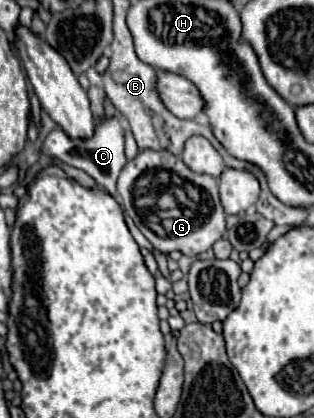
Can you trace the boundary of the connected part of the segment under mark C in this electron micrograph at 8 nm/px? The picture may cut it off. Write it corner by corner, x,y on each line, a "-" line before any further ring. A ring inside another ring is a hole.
104,116
102,124
96,124
94,136
88,138
88,140
72,140
60,128
56,128
46,136
40,152
44,156
48,156
48,158
54,156
54,158
62,160
68,166
84,170
86,174
90,174
100,184
102,190
106,190
113,197
118,194
116,192
116,178
118,178
120,170
126,164
126,156
124,156
124,130
122,130
122,124
120,124
120,120
116,116
114,118

